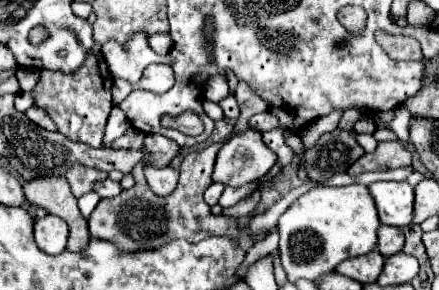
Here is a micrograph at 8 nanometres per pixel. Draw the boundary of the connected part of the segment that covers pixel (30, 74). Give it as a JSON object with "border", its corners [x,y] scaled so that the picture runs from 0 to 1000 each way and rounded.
{"border":[[[46,234],[46,241],[36,248],[36,262],[41,262],[41,283],[50,290],[46,303],[68,317],[68,310],[82,297],[82,283],[91,276],[91,241],[77,241],[77,234]]]}

